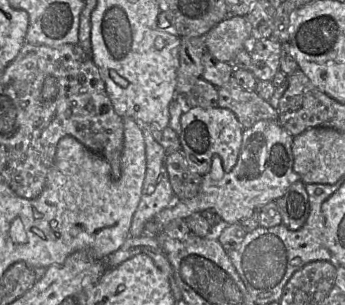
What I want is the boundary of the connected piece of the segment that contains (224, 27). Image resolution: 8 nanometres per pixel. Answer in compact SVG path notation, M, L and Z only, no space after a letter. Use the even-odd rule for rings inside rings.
M245 16L227 17L205 35L207 52L219 61L232 63L236 54L251 40Z

